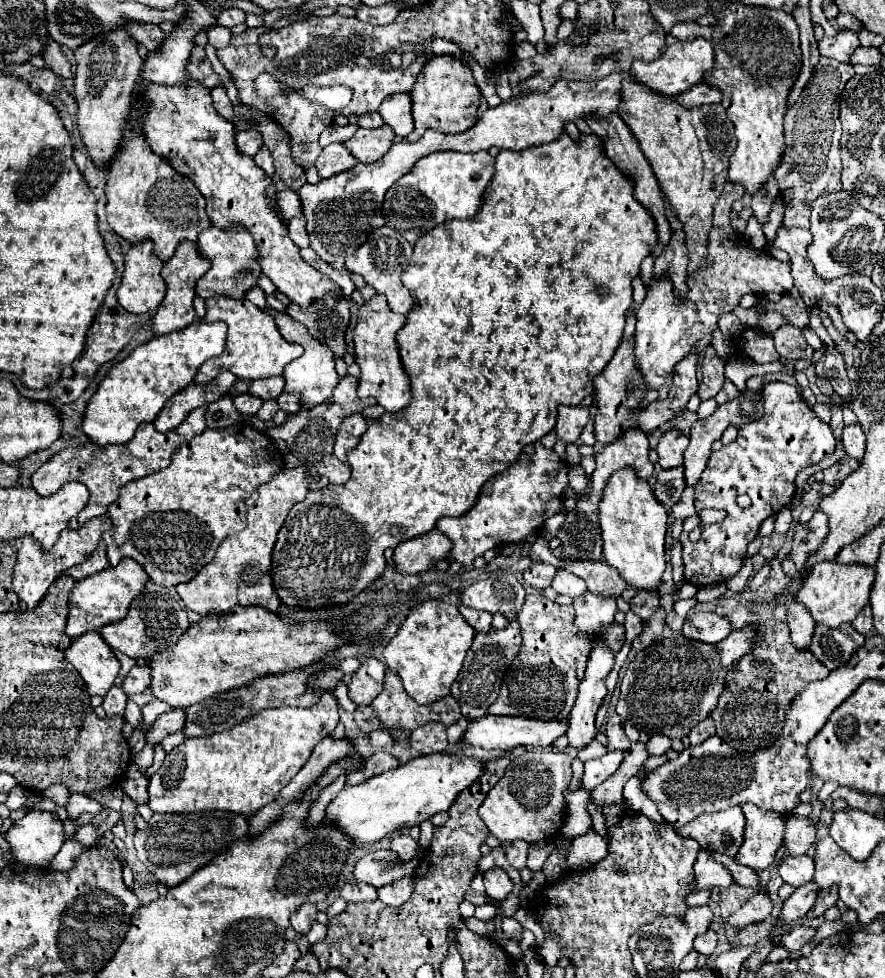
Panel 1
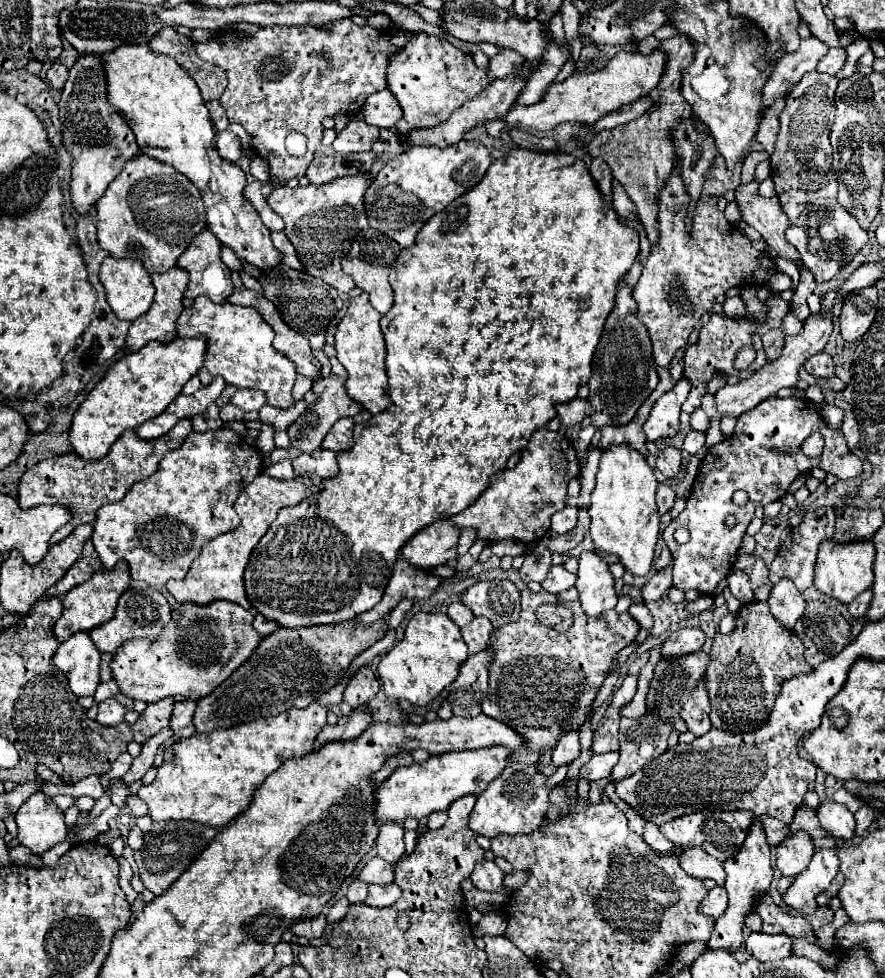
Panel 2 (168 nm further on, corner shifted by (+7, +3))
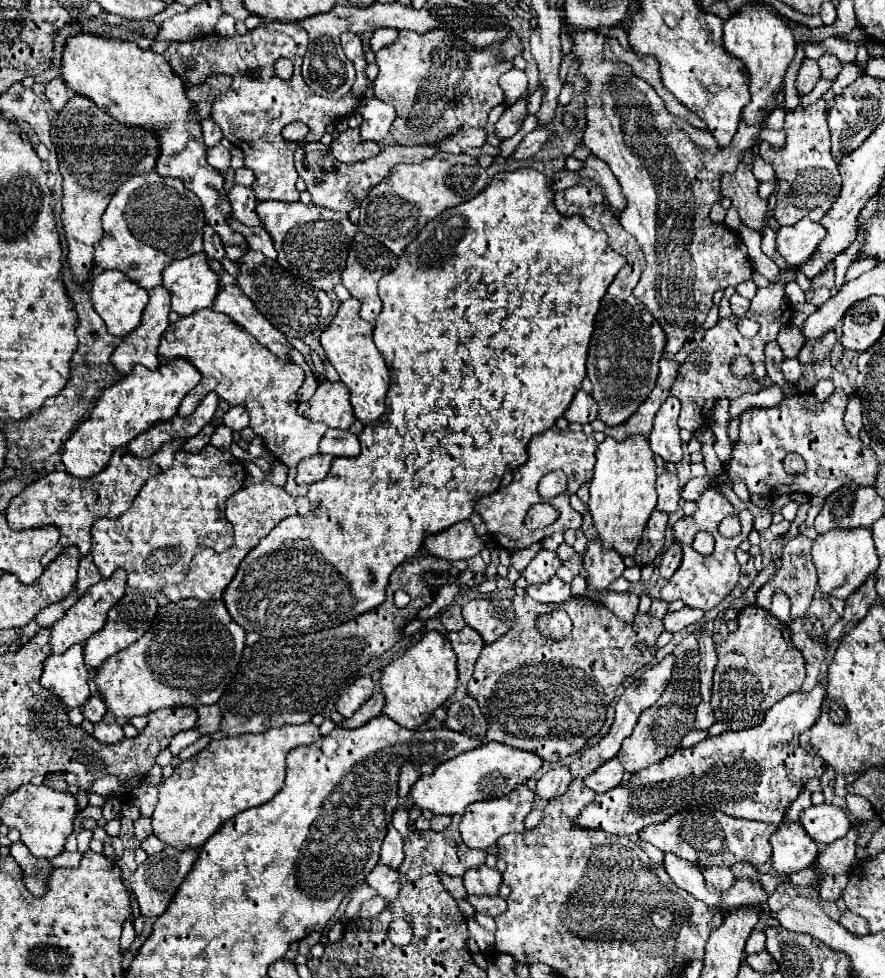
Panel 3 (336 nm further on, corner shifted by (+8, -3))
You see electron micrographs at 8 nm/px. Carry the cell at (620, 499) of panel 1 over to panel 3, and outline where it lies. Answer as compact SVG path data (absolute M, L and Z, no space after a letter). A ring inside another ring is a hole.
M630 436L624 442L616 442L614 438L606 438L596 450L596 466L594 478L590 482L590 502L588 510L594 520L594 530L600 542L604 542L604 550L616 550L620 556L636 554L636 546L640 544L640 534L656 506L656 464L654 454L644 436Z

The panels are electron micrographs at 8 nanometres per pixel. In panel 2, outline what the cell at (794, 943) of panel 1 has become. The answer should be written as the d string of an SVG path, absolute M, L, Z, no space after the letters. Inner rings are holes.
M751 932L745 940L745 950L755 960L783 960L791 956L791 940L789 936L781 934L763 934L763 932Z

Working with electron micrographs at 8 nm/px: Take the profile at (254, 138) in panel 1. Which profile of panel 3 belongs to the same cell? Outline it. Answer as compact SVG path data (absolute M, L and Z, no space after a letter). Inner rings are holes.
M216 146L216 148L208 148L208 164L214 166L216 170L226 170L230 168L230 152L224 148L224 146Z

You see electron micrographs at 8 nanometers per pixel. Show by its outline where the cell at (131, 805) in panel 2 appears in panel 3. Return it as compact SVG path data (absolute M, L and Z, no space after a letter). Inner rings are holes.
M144 816L134 822L134 834L136 834L138 840L144 840L148 834L152 834L152 824L150 822L152 820L150 818L144 818Z

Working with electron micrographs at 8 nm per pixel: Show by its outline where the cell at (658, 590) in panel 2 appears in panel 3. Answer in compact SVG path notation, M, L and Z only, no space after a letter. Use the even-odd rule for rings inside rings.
M672 542L672 546L668 546L660 558L660 564L658 564L658 570L660 570L660 576L662 578L672 578L672 574L678 570L680 566L680 560L682 560L682 550L680 546L676 546L676 542Z

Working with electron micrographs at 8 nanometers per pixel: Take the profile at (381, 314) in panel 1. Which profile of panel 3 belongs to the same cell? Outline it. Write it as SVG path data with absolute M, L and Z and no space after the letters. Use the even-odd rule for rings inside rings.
M356 298L344 300L338 308L338 314L330 322L328 330L320 336L320 344L324 346L330 364L340 374L340 380L350 390L350 404L354 408L354 416L362 424L370 424L378 420L386 410L384 398L386 390L390 388L390 372L386 368L380 350L372 340L372 324L364 322L358 312L360 312L360 300Z

